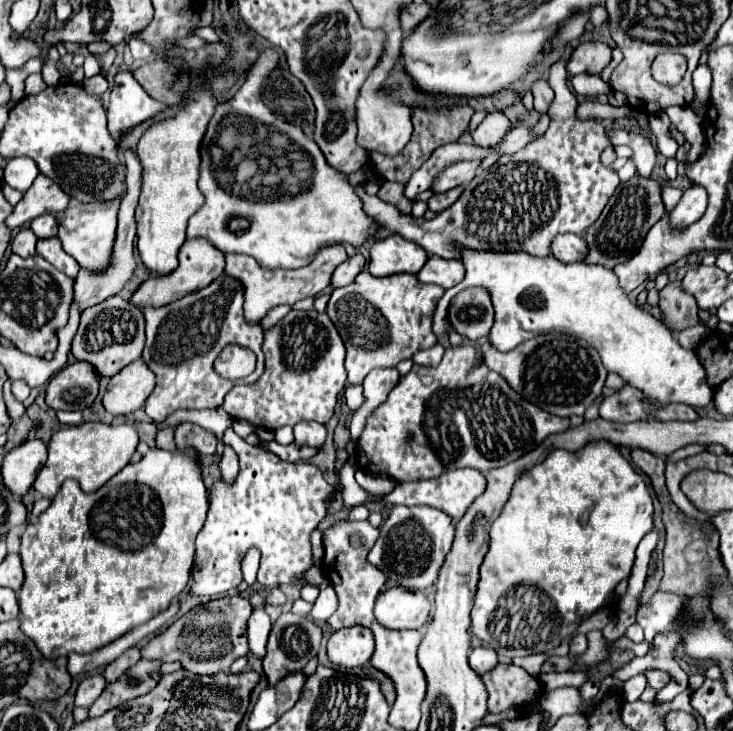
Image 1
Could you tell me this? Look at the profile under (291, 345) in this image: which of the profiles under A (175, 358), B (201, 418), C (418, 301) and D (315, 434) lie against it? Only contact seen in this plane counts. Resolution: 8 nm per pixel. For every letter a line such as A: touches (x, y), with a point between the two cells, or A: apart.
A: touches (260, 375)
B: touches (227, 412)
C: touches (342, 342)
D: touches (309, 421)

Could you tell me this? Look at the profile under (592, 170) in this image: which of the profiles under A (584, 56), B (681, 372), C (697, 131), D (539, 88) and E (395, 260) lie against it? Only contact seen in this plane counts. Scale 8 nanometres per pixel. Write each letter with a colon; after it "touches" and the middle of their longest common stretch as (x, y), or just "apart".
A: touches (566, 69)
B: touches (497, 250)
C: apart
D: touches (553, 95)
E: touches (412, 242)

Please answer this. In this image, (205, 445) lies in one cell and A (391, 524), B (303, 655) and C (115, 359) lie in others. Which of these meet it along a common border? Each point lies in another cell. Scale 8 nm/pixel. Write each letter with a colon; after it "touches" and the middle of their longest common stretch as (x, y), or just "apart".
A: apart
B: apart
C: apart

